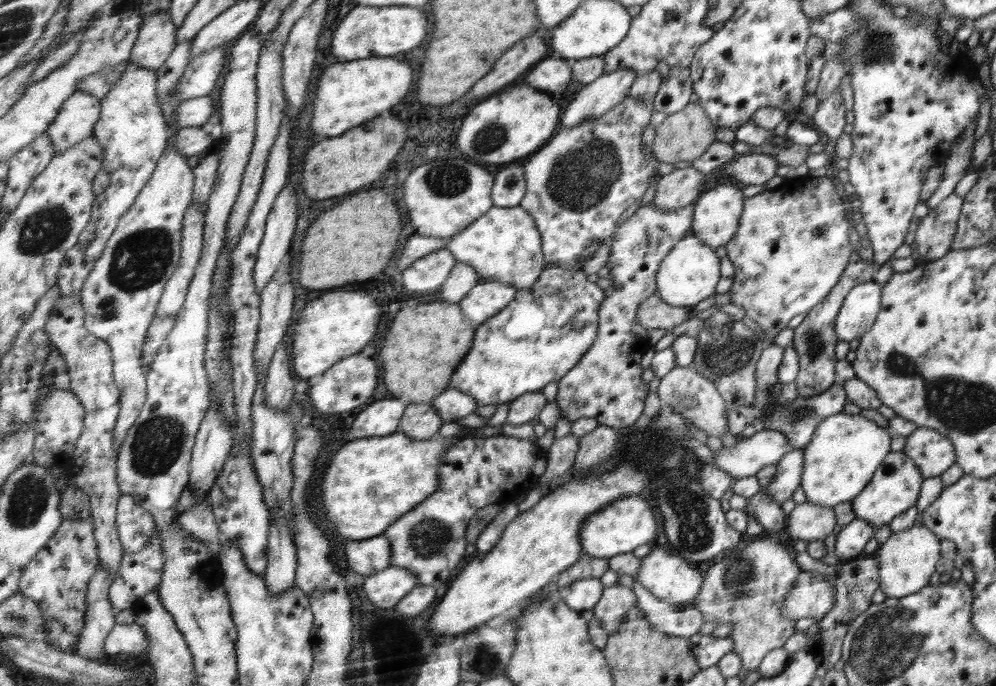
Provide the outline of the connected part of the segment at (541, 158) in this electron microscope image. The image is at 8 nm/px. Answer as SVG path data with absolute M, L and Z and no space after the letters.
M626 97L620 104L605 112L600 118L588 120L571 128L562 128L556 136L528 158L524 167L526 192L520 201L522 208L528 208L536 220L540 220L540 232L544 232L544 256L548 256L548 266L576 266L580 254L596 242L608 240L620 216L630 204L634 204L648 188L648 180L658 172L660 162L652 150L646 151L643 134L650 125L655 111L652 104L640 101L640 97Z

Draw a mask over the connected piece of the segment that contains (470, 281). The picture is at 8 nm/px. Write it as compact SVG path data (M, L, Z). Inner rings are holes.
M459 262L440 288L440 300L459 303L479 282L476 270L470 264Z

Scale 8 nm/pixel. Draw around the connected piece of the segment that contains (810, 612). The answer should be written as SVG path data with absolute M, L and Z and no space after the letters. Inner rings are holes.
M806 571L788 594L780 613L790 620L817 618L820 621L832 612L836 600L835 586L828 581L824 572Z

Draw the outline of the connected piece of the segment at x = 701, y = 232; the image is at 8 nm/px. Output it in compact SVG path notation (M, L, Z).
M736 183L706 188L694 204L695 220L691 234L700 237L710 247L725 245L738 230L744 200L744 193Z

